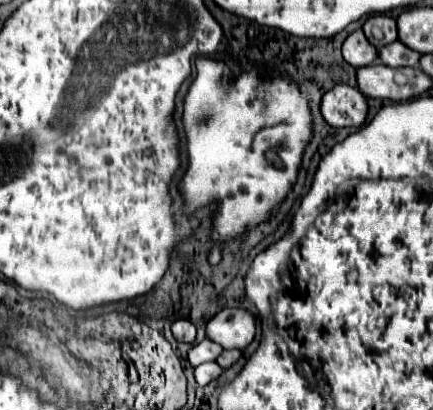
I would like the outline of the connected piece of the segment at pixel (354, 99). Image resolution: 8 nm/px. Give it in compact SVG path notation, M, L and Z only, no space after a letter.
M337 85L323 95L321 113L331 127L361 127L367 119L367 99L355 87Z

